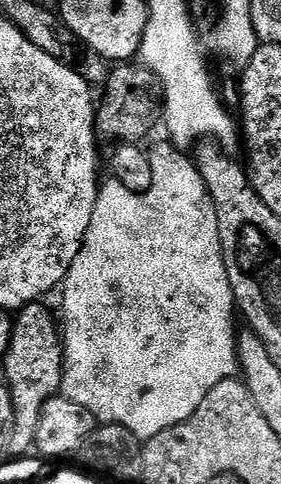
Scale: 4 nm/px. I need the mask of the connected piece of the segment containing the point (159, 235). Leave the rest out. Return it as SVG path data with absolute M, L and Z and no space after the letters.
M164 142L148 148L153 180L151 189L147 189L147 193L142 195L131 193L127 185L123 185L112 177L106 178L106 183L104 180L100 184L95 201L95 213L91 213L91 225L87 229L85 240L82 241L79 253L65 278L63 284L65 300L61 303L62 309L65 310L65 319L63 315L65 377L61 381L64 398L75 401L75 405L83 405L83 409L87 409L96 417L98 424L114 423L120 427L126 427L142 441L163 433L163 429L171 429L187 421L187 417L191 417L191 413L195 413L195 409L203 405L207 393L211 393L211 389L215 389L219 381L232 379L239 371L237 358L239 327L233 324L233 311L235 315L237 299L231 289L231 281L221 248L219 217L215 213L215 205L211 201L209 190L196 163L176 143Z

